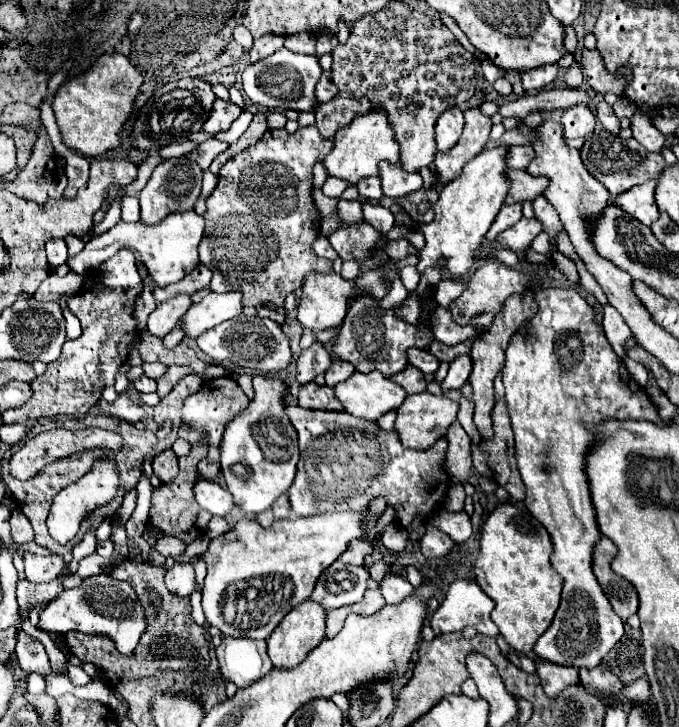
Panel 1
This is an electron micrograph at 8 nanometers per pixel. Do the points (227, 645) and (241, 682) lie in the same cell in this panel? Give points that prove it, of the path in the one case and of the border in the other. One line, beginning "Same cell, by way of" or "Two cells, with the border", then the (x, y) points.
Same cell, by way of (232, 664)

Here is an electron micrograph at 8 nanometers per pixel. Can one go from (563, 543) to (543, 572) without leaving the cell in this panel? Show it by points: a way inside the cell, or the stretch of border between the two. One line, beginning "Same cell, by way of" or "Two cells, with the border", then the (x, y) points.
Two cells, with the border (543, 525), (551, 536), (553, 552), (550, 556), (550, 562), (552, 563), (552, 568), (563, 580), (561, 594)

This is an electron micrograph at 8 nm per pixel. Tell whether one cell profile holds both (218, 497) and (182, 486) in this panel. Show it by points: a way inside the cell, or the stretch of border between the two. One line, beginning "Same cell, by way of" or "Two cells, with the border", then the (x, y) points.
Two cells, with the border (199, 479), (196, 482), (196, 485), (193, 489), (196, 502), (205, 511), (208, 511), (213, 516)

